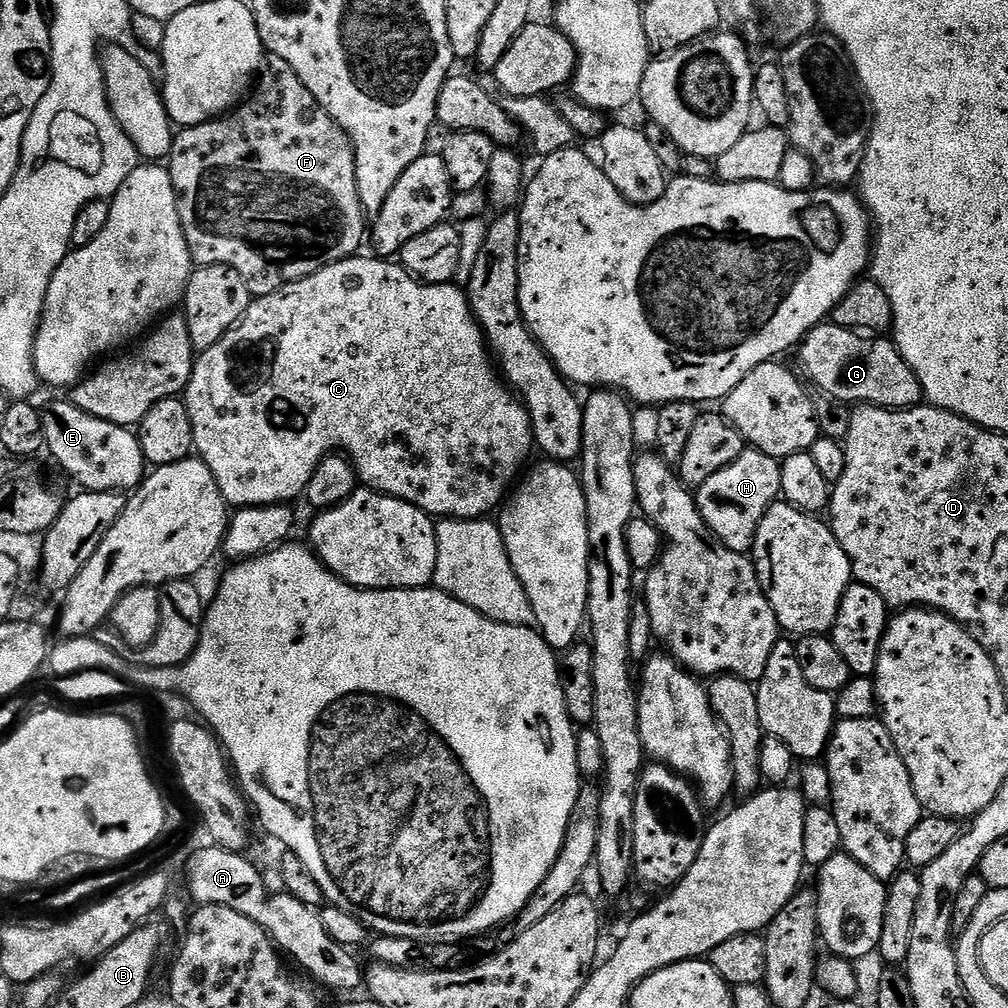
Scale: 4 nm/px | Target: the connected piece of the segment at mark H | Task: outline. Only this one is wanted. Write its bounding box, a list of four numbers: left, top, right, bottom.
[695,446,780,553]

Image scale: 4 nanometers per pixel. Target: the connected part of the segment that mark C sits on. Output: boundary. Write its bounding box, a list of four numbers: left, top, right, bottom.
[182,254,534,520]

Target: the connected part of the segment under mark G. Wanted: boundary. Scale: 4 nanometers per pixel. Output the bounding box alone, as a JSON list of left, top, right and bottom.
[798,322,924,408]

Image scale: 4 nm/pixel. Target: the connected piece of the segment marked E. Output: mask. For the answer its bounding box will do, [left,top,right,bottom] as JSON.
[42,399,146,494]

